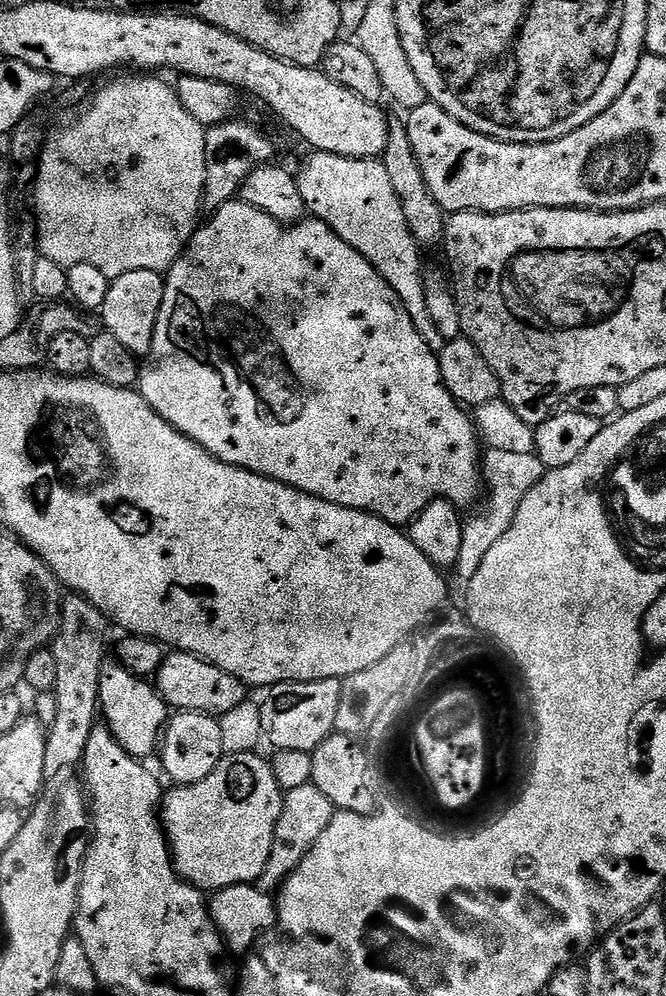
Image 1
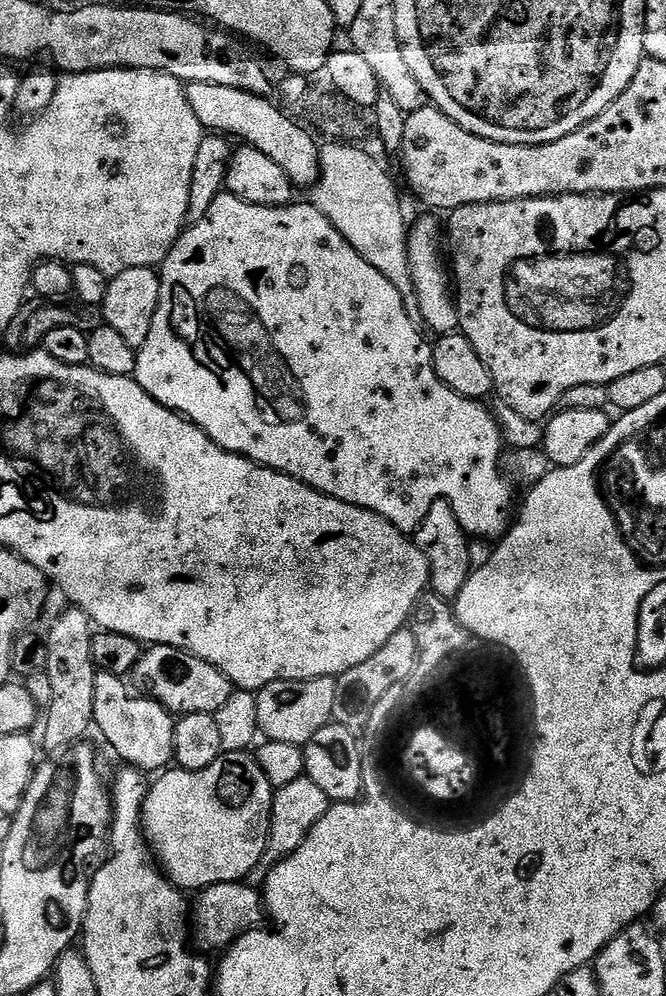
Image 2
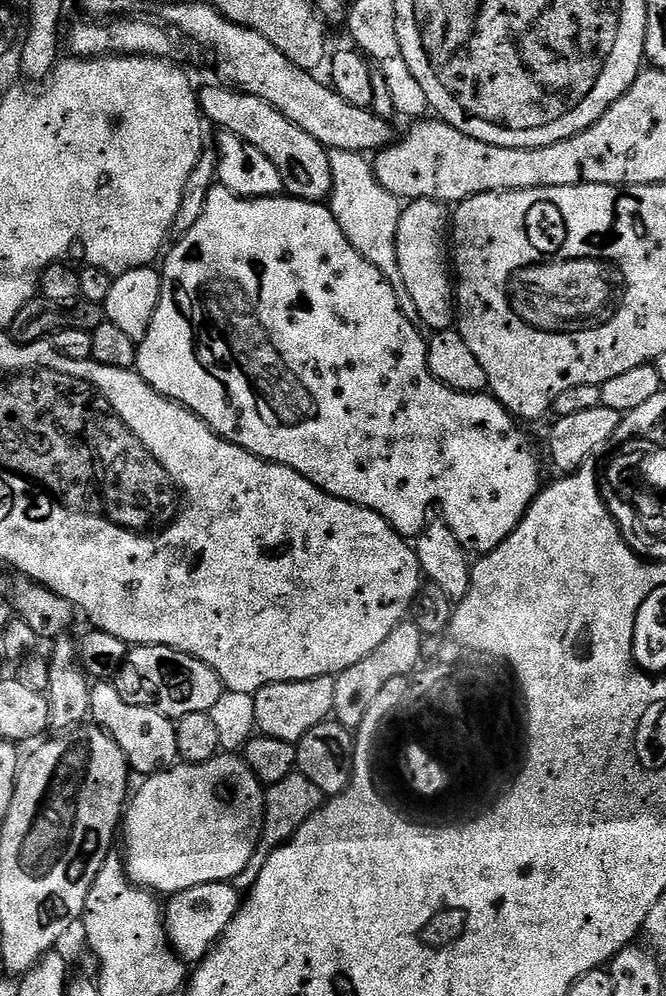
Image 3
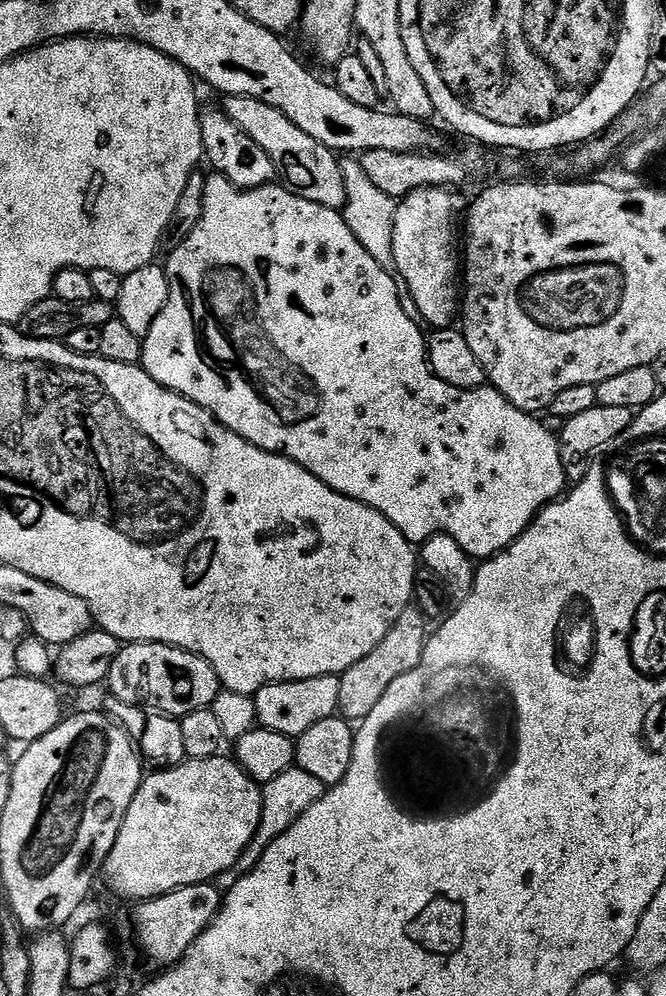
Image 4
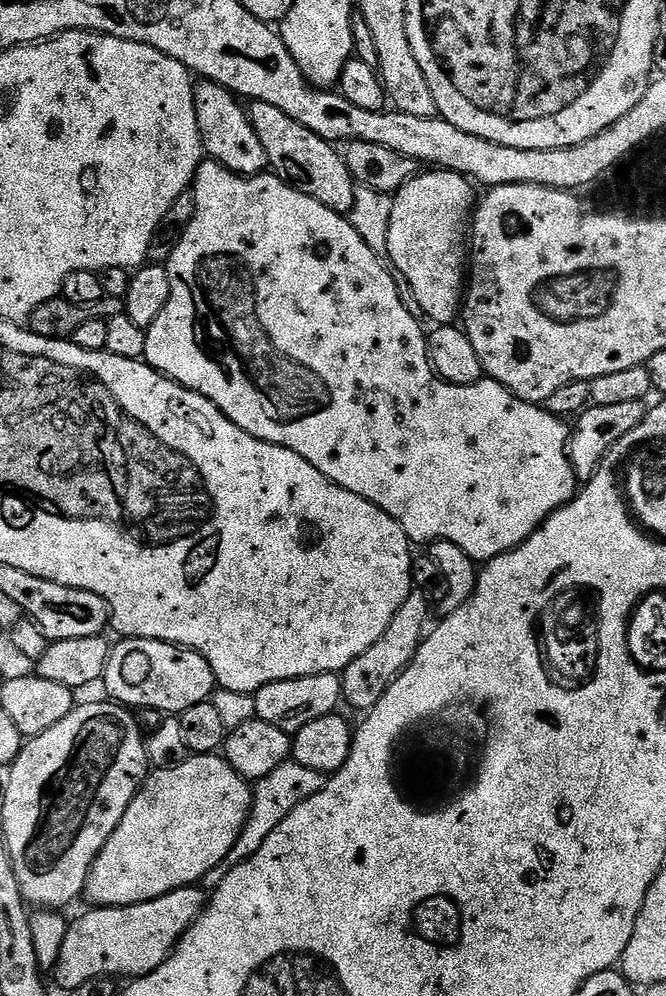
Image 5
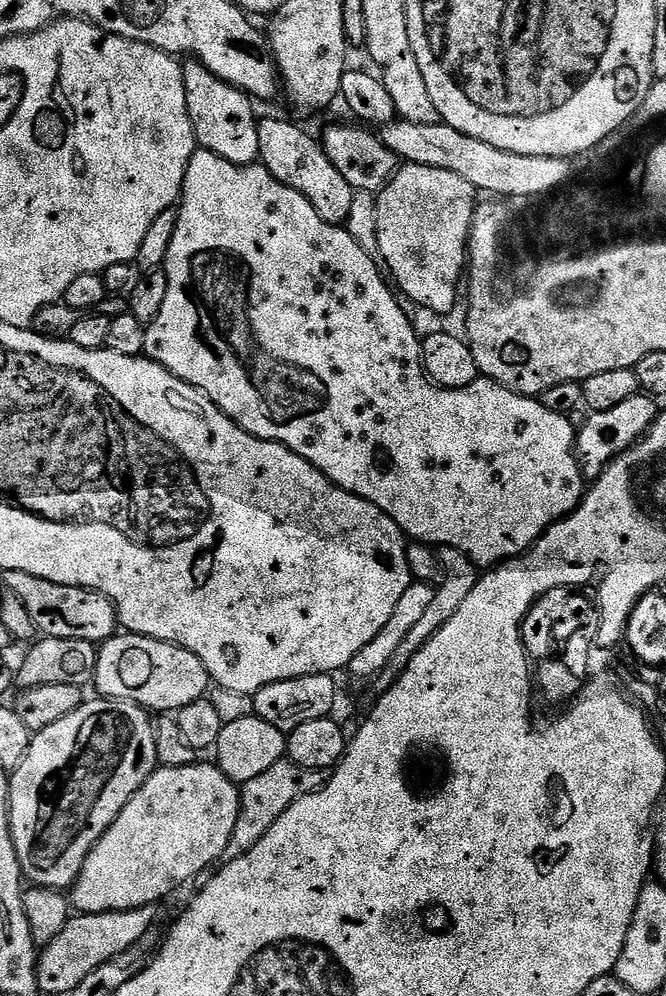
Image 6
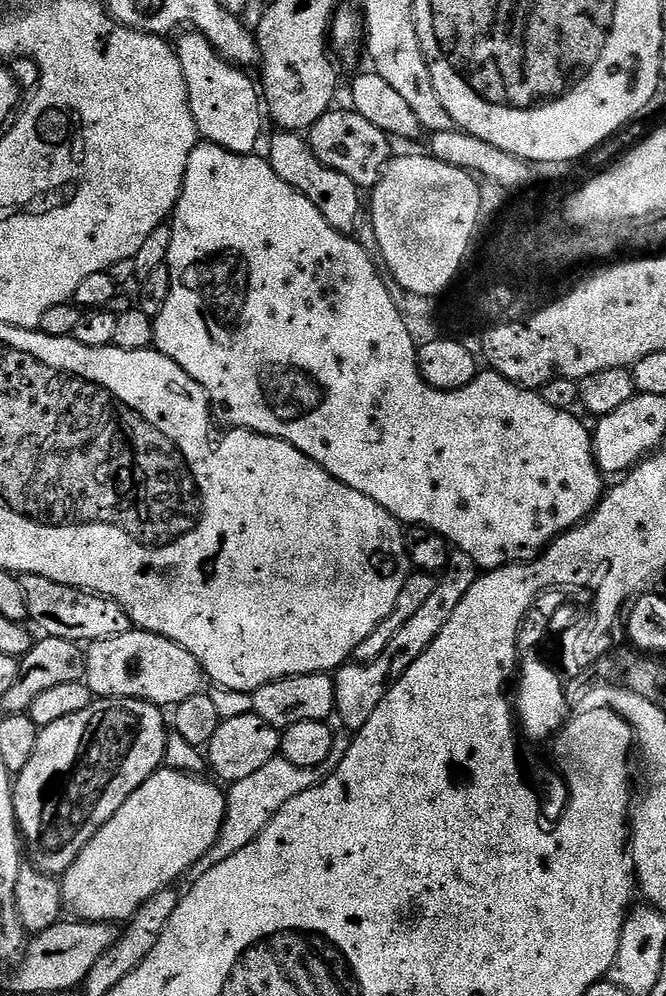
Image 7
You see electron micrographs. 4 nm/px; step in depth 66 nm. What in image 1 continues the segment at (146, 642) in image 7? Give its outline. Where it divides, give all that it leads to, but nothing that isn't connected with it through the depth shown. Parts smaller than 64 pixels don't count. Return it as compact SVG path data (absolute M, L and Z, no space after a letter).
M179 650L169 651L160 661L154 673L154 687L169 709L207 712L217 718L225 716L246 699L246 685L241 680L226 674L226 670L218 670L218 666L206 662L200 656Z

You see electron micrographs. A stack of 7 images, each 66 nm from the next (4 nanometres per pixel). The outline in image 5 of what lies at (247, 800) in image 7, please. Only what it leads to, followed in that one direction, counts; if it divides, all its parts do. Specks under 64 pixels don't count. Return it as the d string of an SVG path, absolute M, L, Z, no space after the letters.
M291 758L282 766L270 770L270 774L266 774L266 778L255 781L252 788L252 809L248 820L244 823L244 829L238 842L234 844L228 857L224 859L223 867L225 869L233 868L244 863L254 854L258 854L262 842L266 842L266 838L270 838L270 834L274 834L274 830L278 830L278 826L290 812L302 802L309 800L314 794L322 791L325 783L325 773L309 770L307 766L297 764Z

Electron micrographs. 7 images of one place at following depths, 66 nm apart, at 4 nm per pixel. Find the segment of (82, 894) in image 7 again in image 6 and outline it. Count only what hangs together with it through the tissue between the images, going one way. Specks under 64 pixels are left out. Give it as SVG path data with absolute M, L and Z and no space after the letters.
M215 763L157 767L150 779L136 791L134 798L126 802L122 814L118 814L106 834L102 834L100 841L90 850L76 883L70 889L71 907L80 914L102 914L159 905L163 896L170 895L199 872L207 873L217 863L215 860L223 857L226 842L230 842L230 834L234 834L239 813L240 788Z

